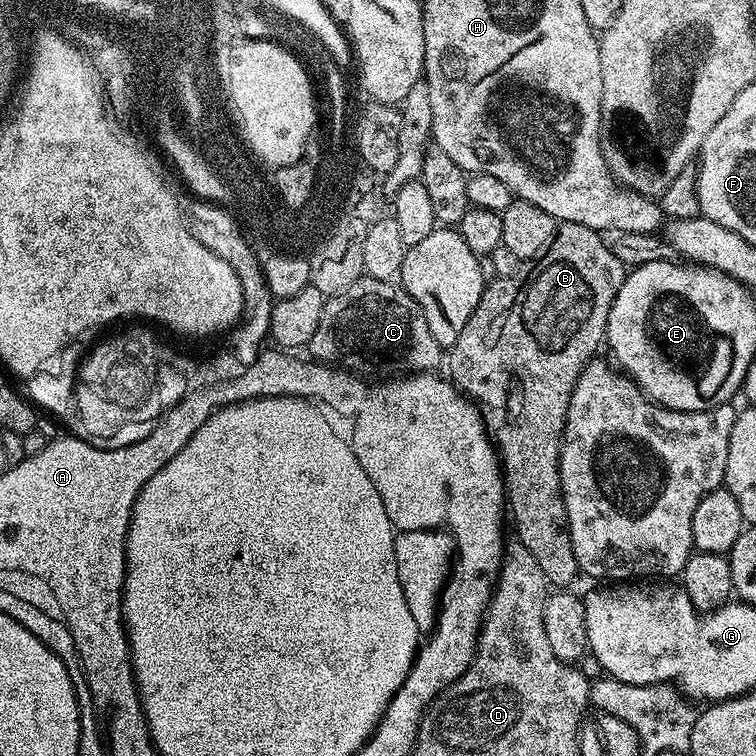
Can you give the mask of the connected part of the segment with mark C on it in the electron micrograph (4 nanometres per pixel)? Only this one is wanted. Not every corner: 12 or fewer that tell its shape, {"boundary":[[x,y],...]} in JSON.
{"boundary":[[399,283],[324,301],[311,359],[359,374],[432,372],[440,343]]}

